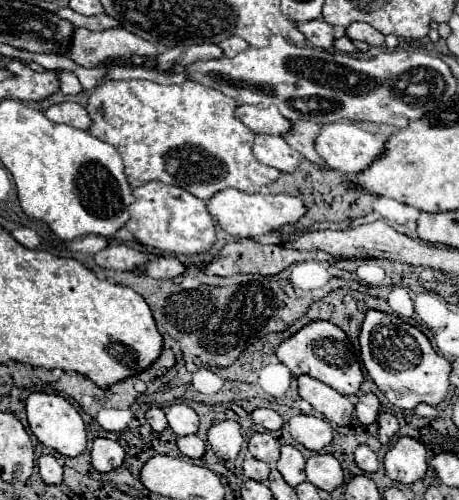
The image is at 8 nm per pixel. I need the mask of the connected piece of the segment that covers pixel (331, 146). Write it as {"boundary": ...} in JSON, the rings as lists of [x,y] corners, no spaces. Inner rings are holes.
{"boundary":[[[327,123],[315,139],[315,151],[321,155],[327,167],[345,173],[359,173],[367,169],[379,153],[383,153],[385,141],[373,133],[359,129],[353,123]]]}

